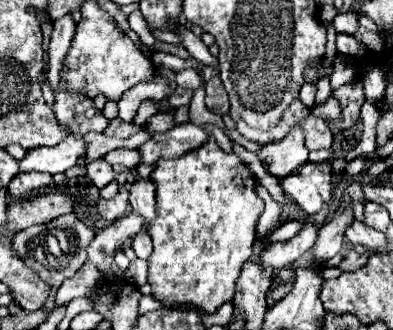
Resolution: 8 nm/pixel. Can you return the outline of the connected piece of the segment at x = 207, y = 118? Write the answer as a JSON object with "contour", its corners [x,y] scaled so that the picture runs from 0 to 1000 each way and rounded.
{"contour":[[[509,264],[494,276],[491,297],[481,315],[481,370],[504,382],[514,376],[542,376],[573,394],[573,376],[560,348],[534,336],[522,318],[522,270]]]}

